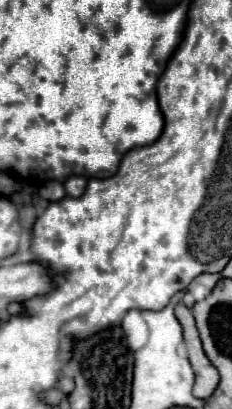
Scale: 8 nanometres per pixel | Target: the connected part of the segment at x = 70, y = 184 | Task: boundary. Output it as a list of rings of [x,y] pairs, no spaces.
[[[66,177],[64,189],[66,189],[66,193],[70,197],[80,197],[84,193],[84,189],[86,189],[86,183],[88,183],[86,177]]]

